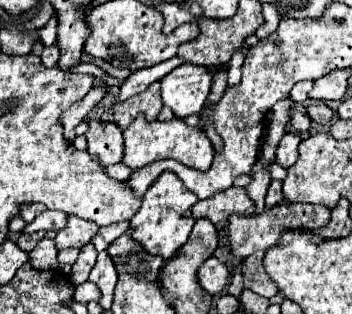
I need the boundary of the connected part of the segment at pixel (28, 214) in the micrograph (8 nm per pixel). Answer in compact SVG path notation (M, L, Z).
M36 203L36 205L22 205L22 217L26 223L32 223L36 215L40 215L42 211L46 211L46 205Z

